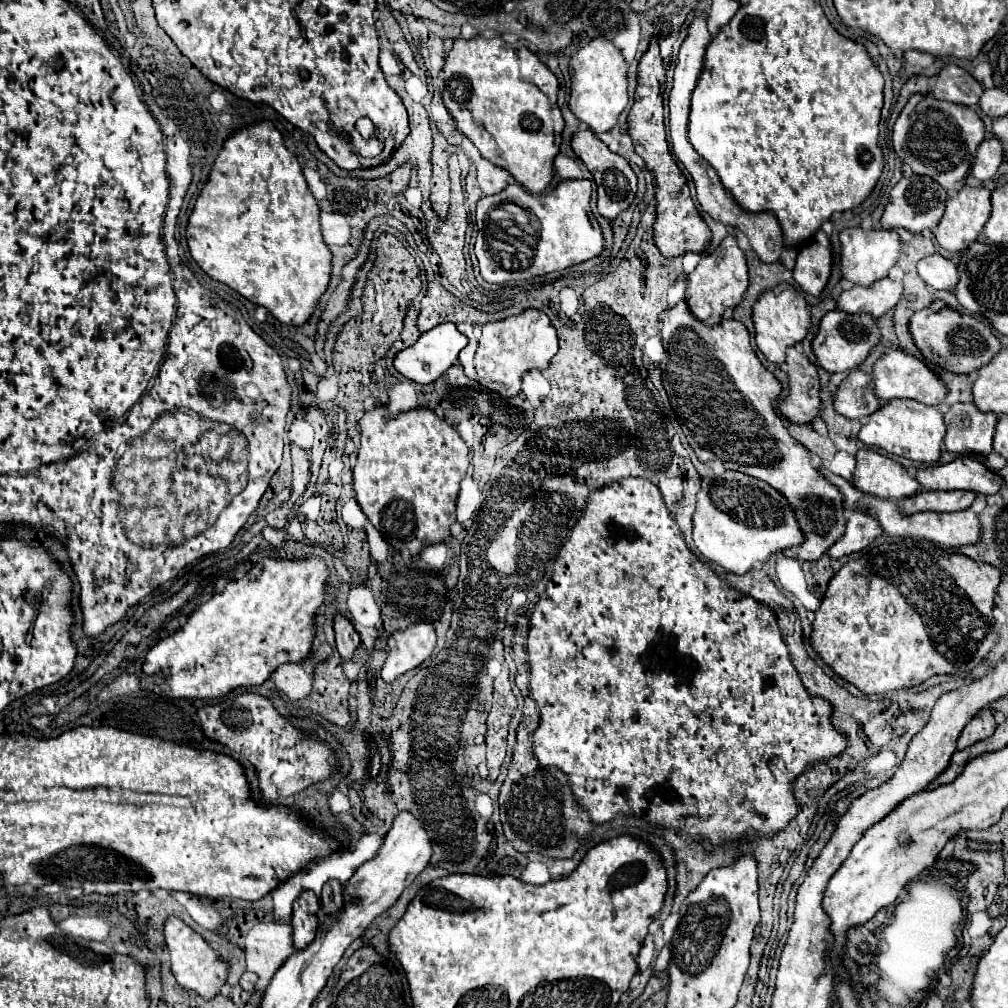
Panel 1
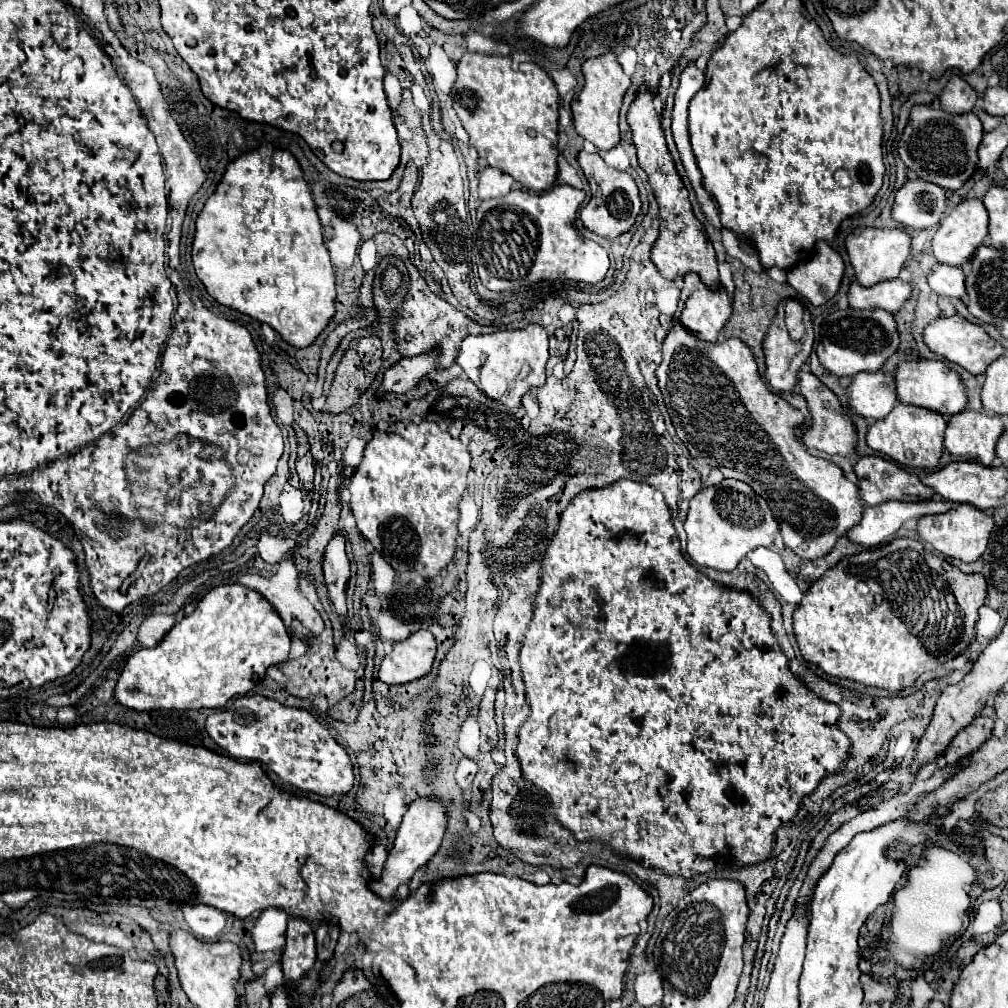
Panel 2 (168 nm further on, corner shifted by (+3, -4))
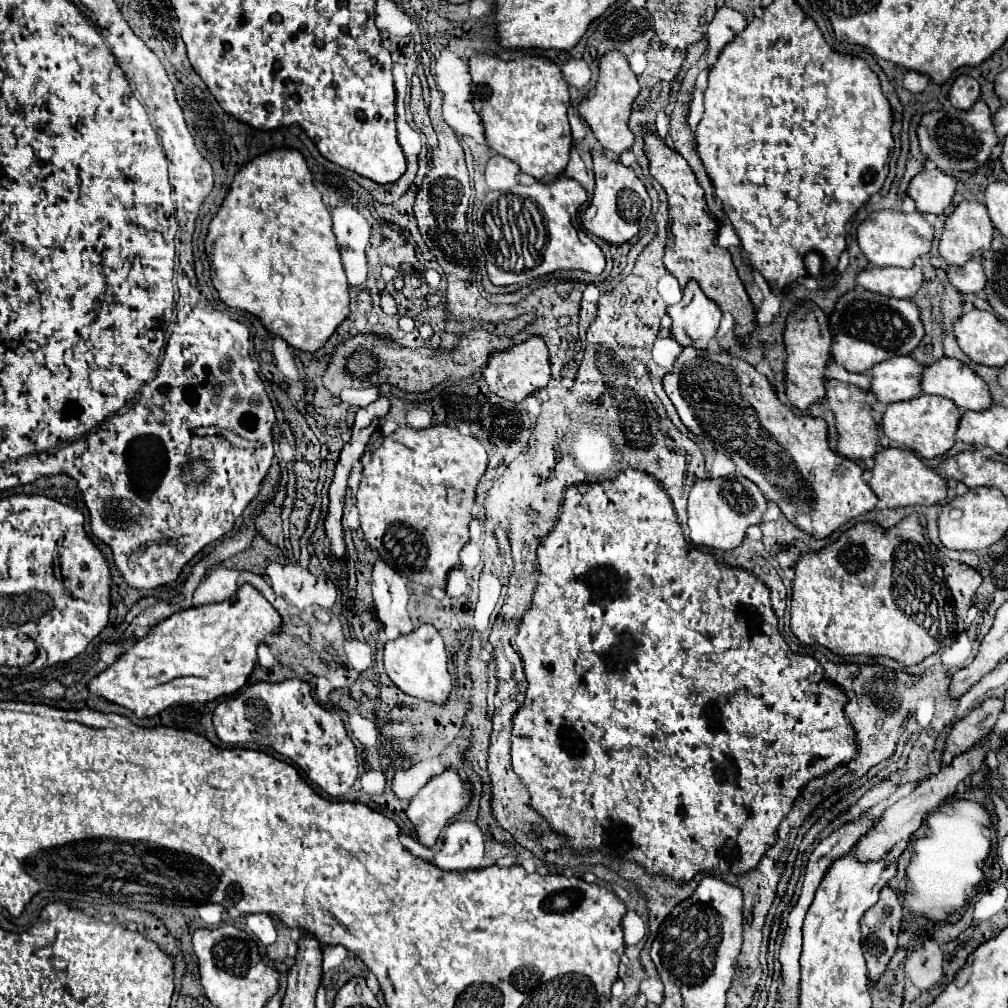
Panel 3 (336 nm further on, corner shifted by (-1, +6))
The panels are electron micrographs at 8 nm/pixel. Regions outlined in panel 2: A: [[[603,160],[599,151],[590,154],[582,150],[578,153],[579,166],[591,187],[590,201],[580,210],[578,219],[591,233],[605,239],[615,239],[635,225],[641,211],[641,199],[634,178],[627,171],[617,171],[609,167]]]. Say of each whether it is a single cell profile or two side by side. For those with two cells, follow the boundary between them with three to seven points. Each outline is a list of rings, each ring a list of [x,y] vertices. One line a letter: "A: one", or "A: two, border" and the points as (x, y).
A: one

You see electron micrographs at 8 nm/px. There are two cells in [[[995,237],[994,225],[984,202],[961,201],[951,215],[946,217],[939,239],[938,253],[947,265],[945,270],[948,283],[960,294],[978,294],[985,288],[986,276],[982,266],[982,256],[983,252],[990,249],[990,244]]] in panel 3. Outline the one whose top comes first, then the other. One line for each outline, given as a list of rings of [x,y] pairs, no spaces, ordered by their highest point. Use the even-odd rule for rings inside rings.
[[[964,200],[954,208],[944,221],[943,231],[939,239],[938,253],[945,265],[965,265],[971,259],[982,260],[983,252],[990,249],[992,240],[996,237],[994,225],[984,202],[979,200]]]
[[[971,259],[965,265],[951,265],[945,267],[950,286],[960,294],[978,294],[985,288],[986,276],[982,260]]]

